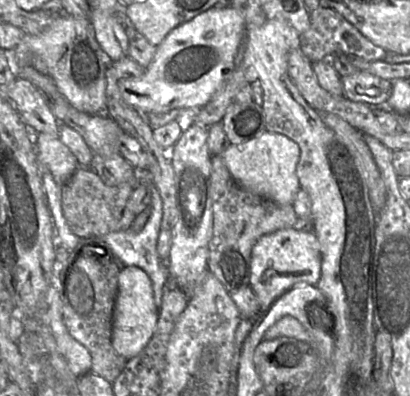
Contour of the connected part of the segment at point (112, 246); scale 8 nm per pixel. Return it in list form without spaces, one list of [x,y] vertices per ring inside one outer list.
[[[140,179],[139,182],[146,182],[150,190],[150,214],[144,226],[139,231],[129,228],[124,231],[109,232],[101,240],[109,248],[121,266],[138,266],[146,272],[152,284],[155,304],[159,308],[162,300],[163,287],[168,278],[167,261],[163,261],[157,252],[157,241],[163,215],[163,203],[159,191],[154,184],[144,179]]]

